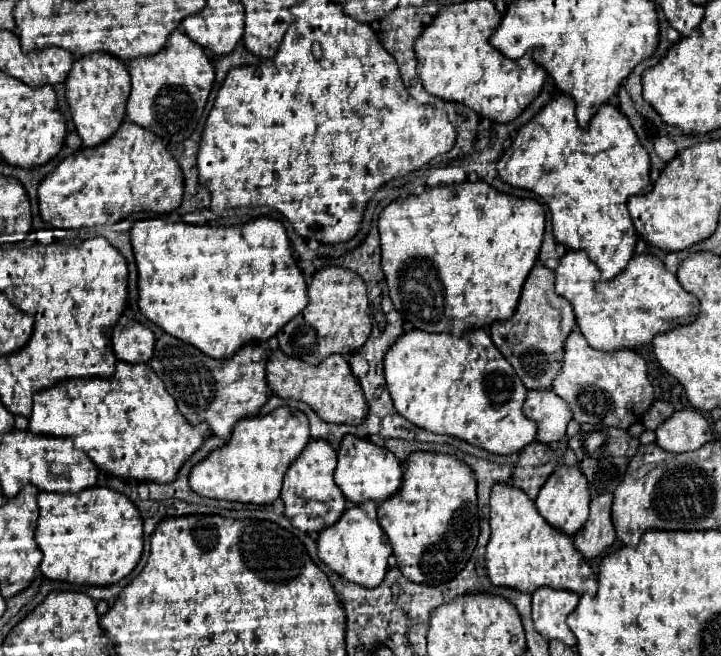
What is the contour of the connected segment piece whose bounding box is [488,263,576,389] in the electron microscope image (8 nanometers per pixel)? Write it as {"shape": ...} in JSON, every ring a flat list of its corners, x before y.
{"shape":[[534,265,518,301,514,315,508,321,494,321,490,325,490,337,498,351,510,361,518,377,528,389,550,389,554,373,562,361,562,345,566,335,574,329,574,311,566,299,554,293,554,271,544,265]]}

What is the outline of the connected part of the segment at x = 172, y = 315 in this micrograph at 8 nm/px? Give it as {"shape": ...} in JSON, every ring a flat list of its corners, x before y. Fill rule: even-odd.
{"shape":[[146,217,146,219,134,221,134,225,130,229,130,241,132,241,136,265,138,265,138,293,140,293,138,307,140,307,140,311,152,323,160,325,166,333,170,333,172,337,178,337,178,339,194,345,196,349,202,349,206,355,210,355,214,359,222,359,222,357,228,357,230,353,236,353,242,345,246,345,246,341,266,341,266,339,270,339,272,335,278,333,278,329,282,325,286,325,292,317,296,317,308,305,304,275,302,275,300,267,296,265,294,255,290,253,290,241,288,241,286,229,278,219,258,217,258,219,252,219,252,221,242,223,242,225,220,227,220,225,210,225,210,223,206,223,206,225,190,225,190,223,182,223,182,221,170,223,162,217]]}

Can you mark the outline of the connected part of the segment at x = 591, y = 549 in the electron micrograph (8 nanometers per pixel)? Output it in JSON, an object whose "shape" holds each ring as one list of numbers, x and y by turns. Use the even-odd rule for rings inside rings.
{"shape":[[604,493,596,495,590,501,590,517,586,525,574,535,574,545,586,559,604,555,608,547,616,541,610,509,612,499,608,499]]}

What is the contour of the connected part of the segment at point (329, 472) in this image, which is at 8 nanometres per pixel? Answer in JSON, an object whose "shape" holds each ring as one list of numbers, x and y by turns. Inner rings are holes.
{"shape":[[310,439,300,457,290,463,284,475,280,497,284,501,284,515,290,519,294,527,306,533,320,531,326,525,338,521,338,517,344,513,346,497,342,497,342,491,334,483,334,467,336,467,336,451,324,439]]}

